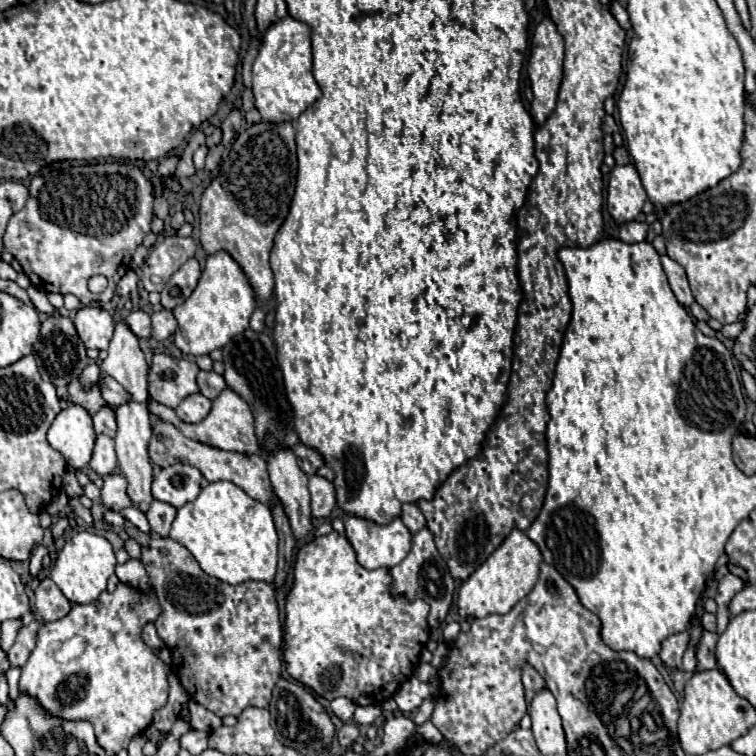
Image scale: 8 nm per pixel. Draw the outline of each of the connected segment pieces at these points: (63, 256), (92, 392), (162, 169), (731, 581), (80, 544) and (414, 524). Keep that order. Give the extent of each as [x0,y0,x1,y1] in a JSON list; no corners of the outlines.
[[4,163,154,305],[68,377,108,415],[158,157,180,177],[714,573,744,635],[50,531,116,603],[402,503,426,533]]

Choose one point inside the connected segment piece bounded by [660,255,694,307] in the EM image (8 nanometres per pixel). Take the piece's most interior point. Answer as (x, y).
(676, 275)

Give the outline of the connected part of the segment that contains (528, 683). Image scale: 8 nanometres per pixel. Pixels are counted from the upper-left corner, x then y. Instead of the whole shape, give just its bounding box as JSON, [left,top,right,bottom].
[522,665,546,693]

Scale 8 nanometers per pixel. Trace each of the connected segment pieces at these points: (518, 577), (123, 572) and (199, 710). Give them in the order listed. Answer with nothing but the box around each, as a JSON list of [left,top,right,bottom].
[[458,529,542,617],[116,559,150,589],[188,699,222,731]]

